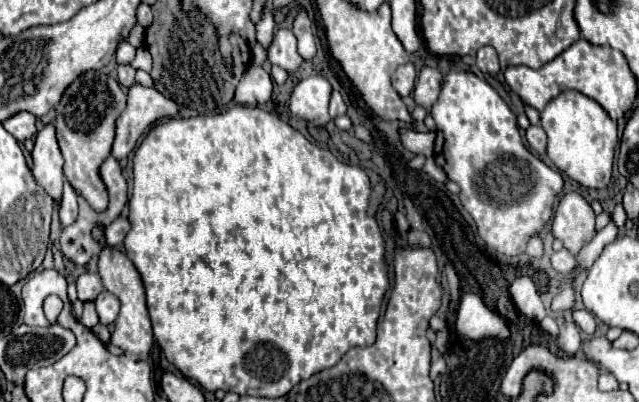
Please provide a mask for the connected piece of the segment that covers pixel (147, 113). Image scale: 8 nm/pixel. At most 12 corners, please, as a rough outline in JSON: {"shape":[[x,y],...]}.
{"shape":[[134,84],[116,122],[112,156],[134,152],[150,124],[178,116],[156,88]]}

